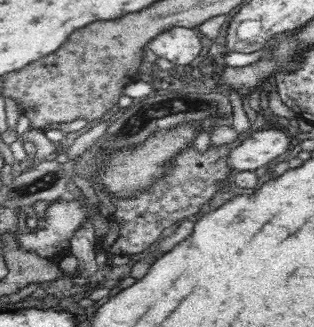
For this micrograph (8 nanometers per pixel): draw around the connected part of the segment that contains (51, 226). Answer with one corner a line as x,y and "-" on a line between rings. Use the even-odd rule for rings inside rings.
61,200
61,202
55,202
55,204
51,204
51,206
47,208
47,216
49,216
49,218
47,218
45,228
43,228
43,230
37,230
37,232
33,232
33,234
17,234
17,240
19,240
21,248
33,250
35,254
39,254
39,256
43,256
43,258
47,258
47,260
57,258
55,262
59,262
59,258
63,256
63,254
61,254
63,248
69,246
69,238
71,238
73,232
81,226
81,222
87,218
87,214
89,214
89,210
87,210
87,208
81,208
81,202
77,202
77,200
69,200
69,202

